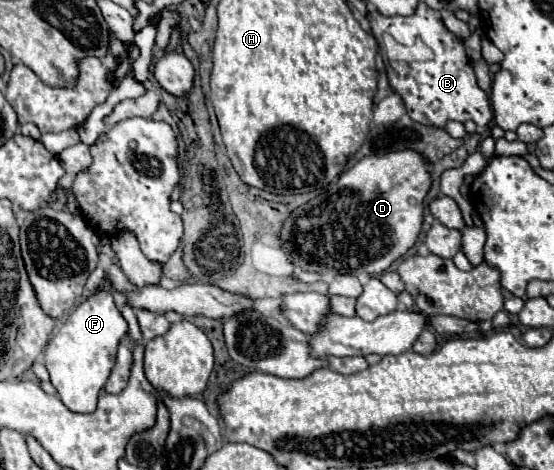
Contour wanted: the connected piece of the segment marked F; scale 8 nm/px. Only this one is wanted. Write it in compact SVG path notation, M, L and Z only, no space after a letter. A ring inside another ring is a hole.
M104 277L104 285L86 297L70 315L48 343L44 357L50 381L56 387L62 403L76 413L94 413L100 391L114 367L120 341L128 335L128 323L116 307L110 291L110 281Z

